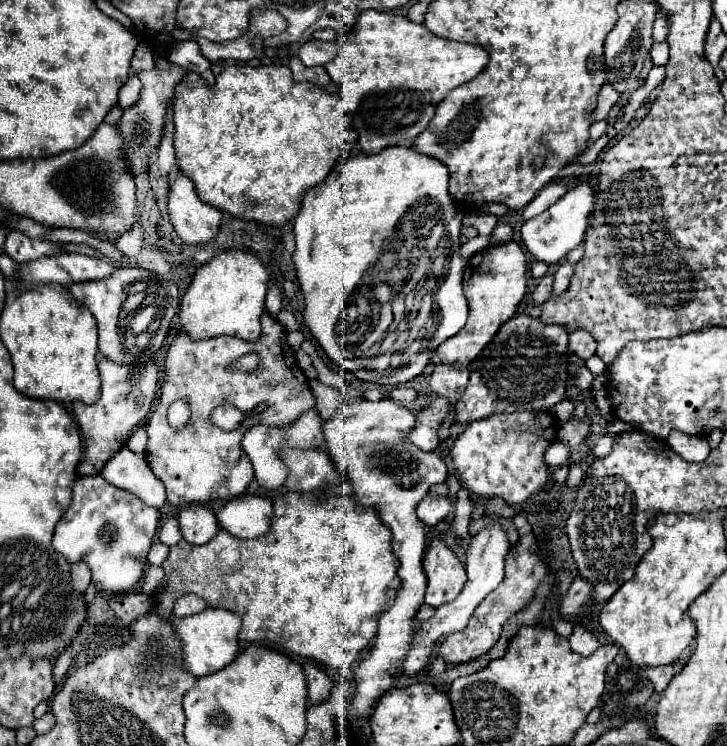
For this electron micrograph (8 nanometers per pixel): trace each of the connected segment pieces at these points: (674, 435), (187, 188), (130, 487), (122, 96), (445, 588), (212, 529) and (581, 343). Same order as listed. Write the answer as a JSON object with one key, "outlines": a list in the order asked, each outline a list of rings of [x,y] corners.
{"outlines":[[[[672,430],[666,442],[688,462],[702,462],[710,452],[708,440],[704,436],[690,436],[682,434],[680,430]]],[[[184,174],[172,182],[168,190],[168,214],[176,234],[186,244],[204,244],[220,230],[222,212],[194,194],[194,184]]],[[[126,446],[106,462],[102,468],[102,478],[122,490],[132,492],[148,506],[162,508],[166,504],[166,490],[150,470],[146,456],[136,454]]],[[[130,72],[128,82],[126,82],[126,84],[120,88],[120,92],[118,92],[118,102],[120,102],[120,106],[122,106],[122,108],[132,106],[132,104],[138,100],[140,88],[142,88],[140,78],[136,76],[136,72]]],[[[428,528],[428,548],[424,554],[424,572],[428,576],[426,604],[438,608],[452,602],[466,584],[466,568],[458,556],[444,544],[438,528]]],[[[190,504],[178,514],[184,540],[190,544],[206,544],[220,530],[216,514],[202,504]]],[[[574,330],[570,334],[570,350],[582,358],[582,360],[588,360],[590,356],[594,356],[596,352],[596,340],[586,332],[586,330]]]]}

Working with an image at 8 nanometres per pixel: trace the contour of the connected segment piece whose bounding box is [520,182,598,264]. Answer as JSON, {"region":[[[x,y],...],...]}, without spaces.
{"region":[[[582,182],[576,188],[568,190],[560,200],[556,200],[548,210],[544,210],[540,216],[530,218],[522,224],[522,242],[528,248],[528,252],[546,264],[556,264],[560,262],[570,250],[574,250],[590,230],[592,222],[592,212],[596,206],[596,190],[592,188],[590,182]]]}

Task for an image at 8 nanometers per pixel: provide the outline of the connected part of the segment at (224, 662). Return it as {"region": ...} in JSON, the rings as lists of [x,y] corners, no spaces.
{"region":[[[208,608],[200,614],[194,616],[184,616],[184,618],[172,618],[172,626],[176,626],[178,636],[184,642],[184,666],[190,670],[194,676],[206,676],[212,672],[222,670],[228,666],[236,654],[238,654],[238,634],[242,620],[238,614],[224,610],[224,608]]]}

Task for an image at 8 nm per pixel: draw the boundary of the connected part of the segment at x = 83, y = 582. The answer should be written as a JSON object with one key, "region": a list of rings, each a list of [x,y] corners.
{"region":[[[78,562],[72,566],[70,576],[72,576],[72,590],[76,596],[80,596],[90,586],[90,570],[86,570],[84,562]]]}

